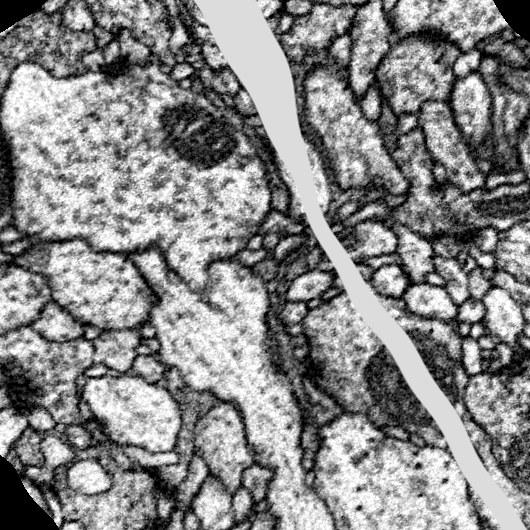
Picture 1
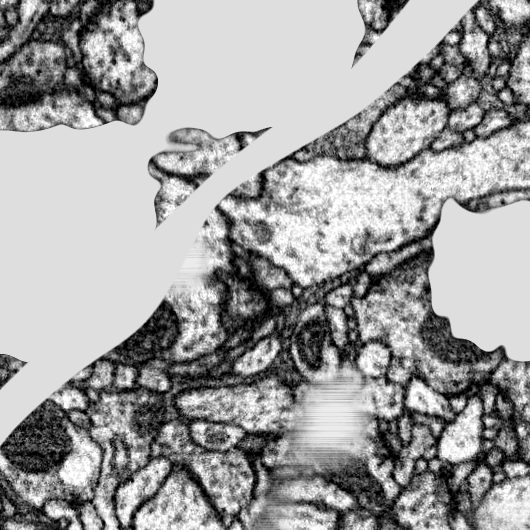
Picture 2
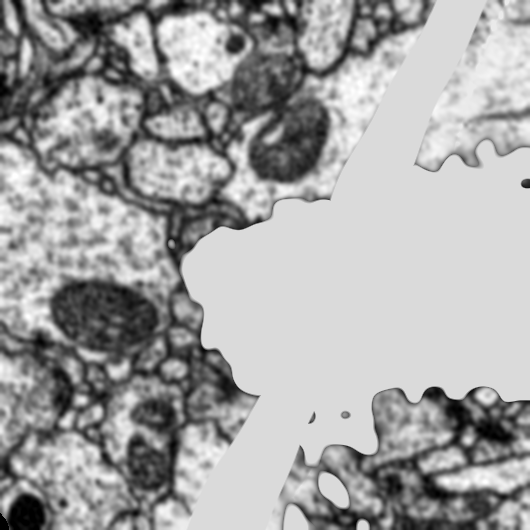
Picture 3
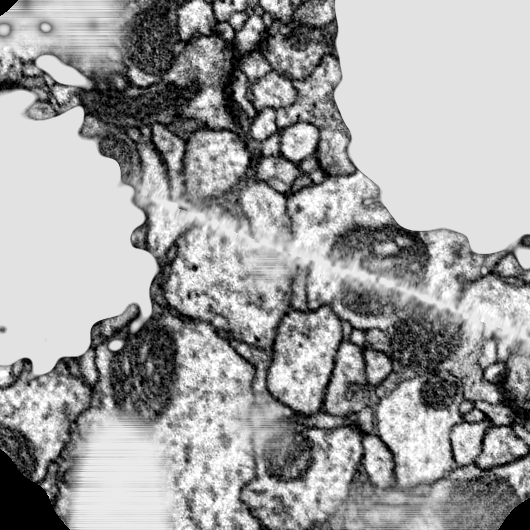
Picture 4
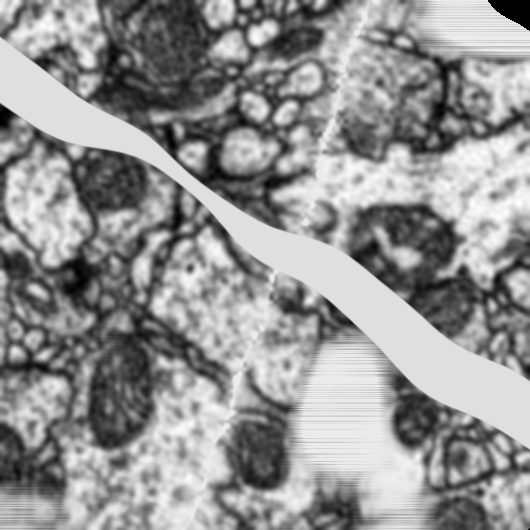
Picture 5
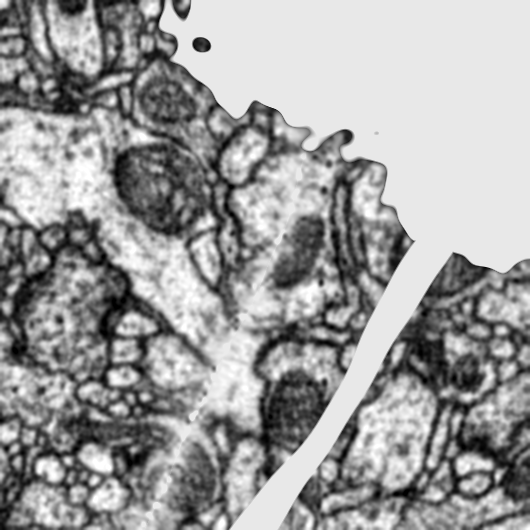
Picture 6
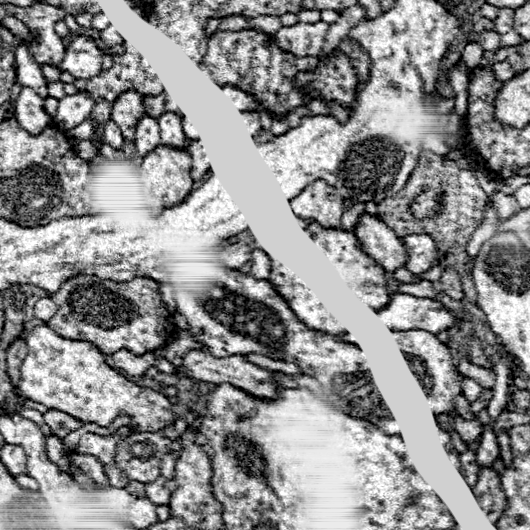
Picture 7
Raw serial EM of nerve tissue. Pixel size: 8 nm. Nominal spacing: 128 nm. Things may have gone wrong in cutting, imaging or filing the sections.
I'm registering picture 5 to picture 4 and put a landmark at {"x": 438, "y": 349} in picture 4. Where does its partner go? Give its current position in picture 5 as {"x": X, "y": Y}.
{"x": 445, "y": 324}

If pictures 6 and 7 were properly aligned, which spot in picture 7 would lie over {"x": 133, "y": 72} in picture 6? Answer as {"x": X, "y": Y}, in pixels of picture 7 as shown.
{"x": 479, "y": 165}

